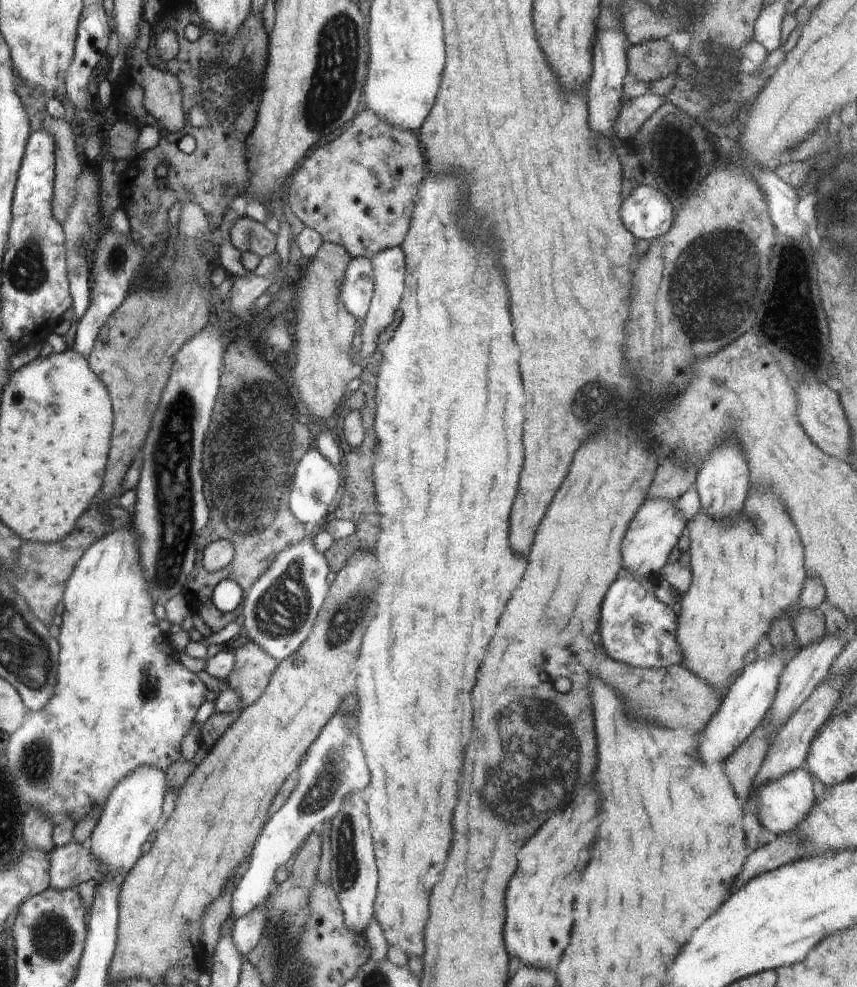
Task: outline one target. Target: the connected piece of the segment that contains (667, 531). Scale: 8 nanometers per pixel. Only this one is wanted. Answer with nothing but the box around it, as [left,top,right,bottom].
[622,498,687,580]

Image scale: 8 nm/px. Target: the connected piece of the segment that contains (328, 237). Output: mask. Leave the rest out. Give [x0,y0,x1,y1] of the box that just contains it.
[287,107,426,259]

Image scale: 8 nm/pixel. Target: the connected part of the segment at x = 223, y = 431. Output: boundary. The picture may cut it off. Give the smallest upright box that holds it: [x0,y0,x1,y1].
[183,314,314,633]

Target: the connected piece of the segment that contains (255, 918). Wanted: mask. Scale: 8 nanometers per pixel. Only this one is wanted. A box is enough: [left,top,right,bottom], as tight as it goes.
[232,901,266,962]

